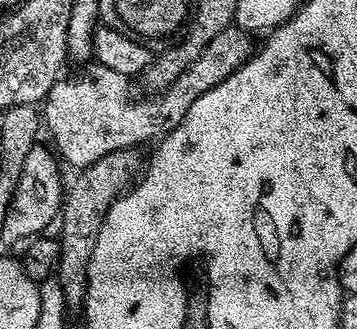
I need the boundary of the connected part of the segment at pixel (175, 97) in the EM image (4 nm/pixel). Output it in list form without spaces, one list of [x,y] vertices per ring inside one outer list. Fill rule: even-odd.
[[[231,27],[220,31],[212,43],[204,49],[200,59],[180,75],[168,88],[157,95],[146,95],[143,101],[133,101],[129,97],[131,78],[116,75],[108,67],[97,63],[85,66],[83,73],[75,77],[59,79],[54,82],[50,92],[44,98],[44,129],[50,132],[54,140],[53,148],[63,162],[75,165],[75,170],[87,169],[96,159],[112,151],[132,149],[142,146],[144,141],[161,139],[180,124],[184,115],[212,87],[224,83],[241,65],[246,64],[250,54],[255,52],[255,42],[250,42],[251,34],[247,30]]]

